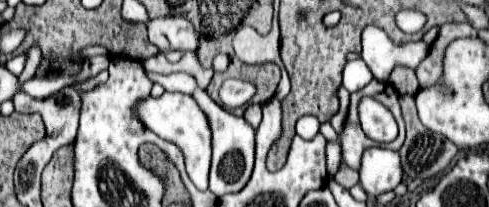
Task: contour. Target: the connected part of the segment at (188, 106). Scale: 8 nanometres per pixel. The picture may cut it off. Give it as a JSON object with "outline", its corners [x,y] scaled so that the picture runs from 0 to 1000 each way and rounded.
{"outline":[[[335,444],[327,473],[303,464],[299,483],[282,483],[274,512],[274,560],[290,580],[294,618],[307,618],[315,647],[323,647],[335,676],[348,676],[364,696],[376,734],[380,763],[380,831],[389,870],[397,879],[401,908],[425,918],[425,821],[429,821],[429,754],[434,754],[434,705],[429,705],[429,618],[417,541],[405,522],[401,483],[384,454],[368,444]]]}

